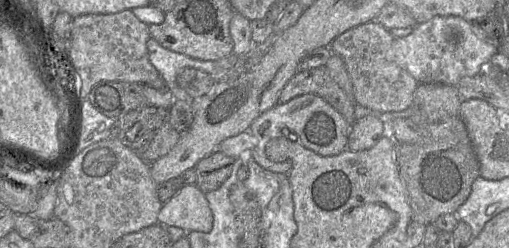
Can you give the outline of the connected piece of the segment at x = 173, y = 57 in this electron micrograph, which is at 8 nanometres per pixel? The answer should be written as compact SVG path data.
M153 38L147 41L147 49L151 64L157 69L166 86L175 97L186 97L177 84L177 75L181 69L196 68L214 76L217 81L217 61L199 60L187 55L168 50Z

